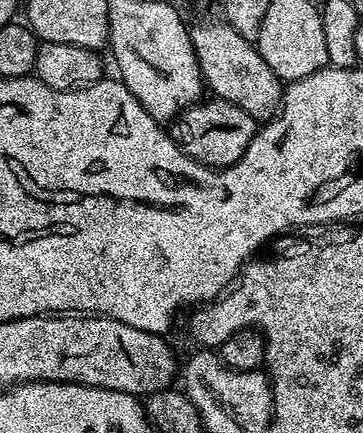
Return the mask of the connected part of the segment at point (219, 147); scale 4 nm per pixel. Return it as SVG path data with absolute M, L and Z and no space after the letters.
M213 97L211 101L201 100L196 105L189 106L187 110L181 110L171 123L170 133L181 152L201 166L232 166L246 152L250 140L256 135L258 123L234 104L223 102L218 97Z

